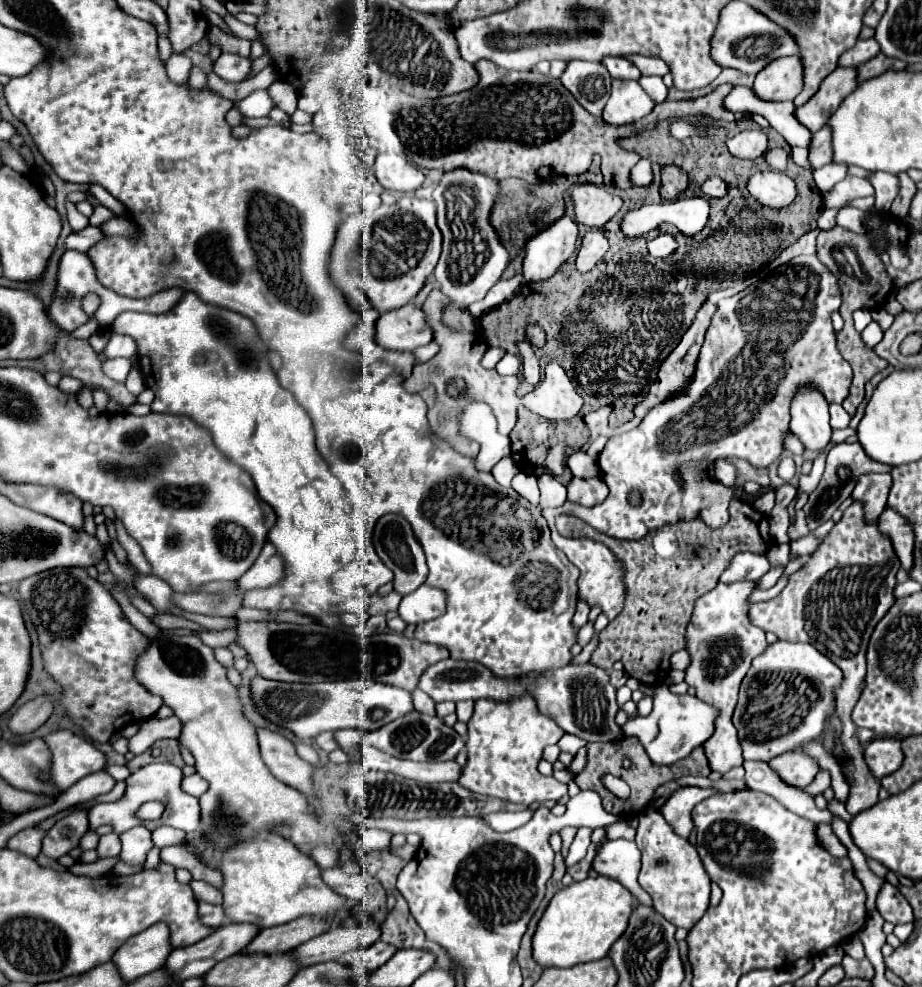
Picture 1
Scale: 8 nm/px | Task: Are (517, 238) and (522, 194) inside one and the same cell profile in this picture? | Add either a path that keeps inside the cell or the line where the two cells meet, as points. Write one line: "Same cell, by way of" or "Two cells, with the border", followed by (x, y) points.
Same cell, by way of (512, 216)

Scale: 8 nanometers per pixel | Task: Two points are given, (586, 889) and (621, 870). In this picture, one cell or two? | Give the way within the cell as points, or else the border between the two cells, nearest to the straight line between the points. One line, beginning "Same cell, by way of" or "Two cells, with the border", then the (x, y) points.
Two cells, with the border (599, 875), (608, 876), (610, 879), (618, 880), (618, 883), (624, 884), (625, 888), (627, 888), (627, 890), (630, 890), (638, 898), (640, 904)

